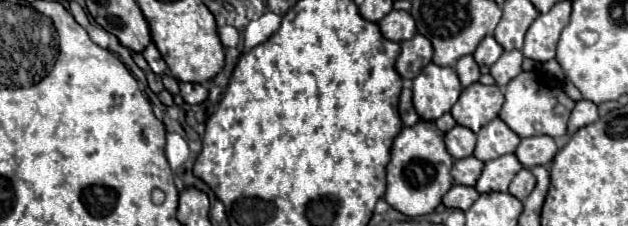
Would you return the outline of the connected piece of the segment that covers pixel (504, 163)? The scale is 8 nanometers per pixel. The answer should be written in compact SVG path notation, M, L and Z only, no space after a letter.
M505 154L495 160L485 162L483 174L479 176L475 188L479 192L507 192L513 176L523 168L515 154Z

